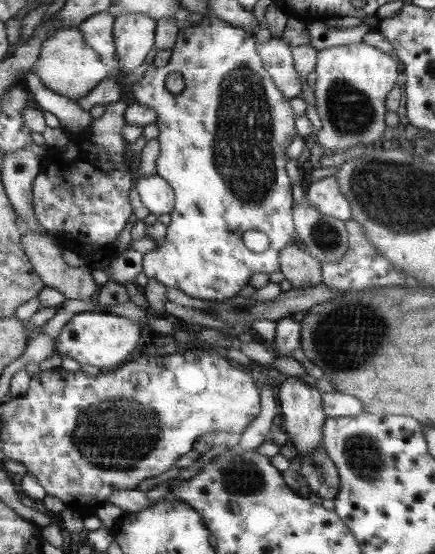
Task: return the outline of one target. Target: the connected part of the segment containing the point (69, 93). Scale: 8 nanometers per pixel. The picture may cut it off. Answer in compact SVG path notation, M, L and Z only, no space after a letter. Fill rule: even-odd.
M71 27L56 28L55 33L48 37L33 72L56 94L75 101L90 95L110 75L110 67L90 45L86 44L86 38L83 37L81 30Z

